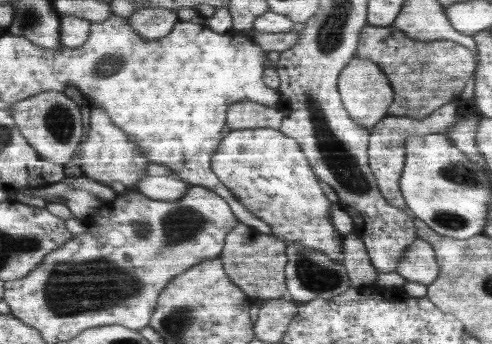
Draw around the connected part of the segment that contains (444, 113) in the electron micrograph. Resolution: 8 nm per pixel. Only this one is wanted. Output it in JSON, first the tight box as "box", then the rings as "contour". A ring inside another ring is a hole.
{"box":[367,101,459,211],"contour":[[[453,101],[438,109],[435,114],[427,119],[416,120],[389,116],[380,125],[372,127],[370,131],[370,149],[367,151],[367,156],[370,160],[370,167],[372,173],[374,173],[376,184],[379,185],[379,191],[383,193],[384,199],[387,199],[388,203],[392,203],[394,207],[400,207],[402,211],[407,211],[407,205],[399,187],[399,180],[406,159],[405,142],[416,135],[444,134],[444,132],[447,132],[447,127],[452,126],[456,117],[459,117],[458,111],[459,105],[456,101]]]}

